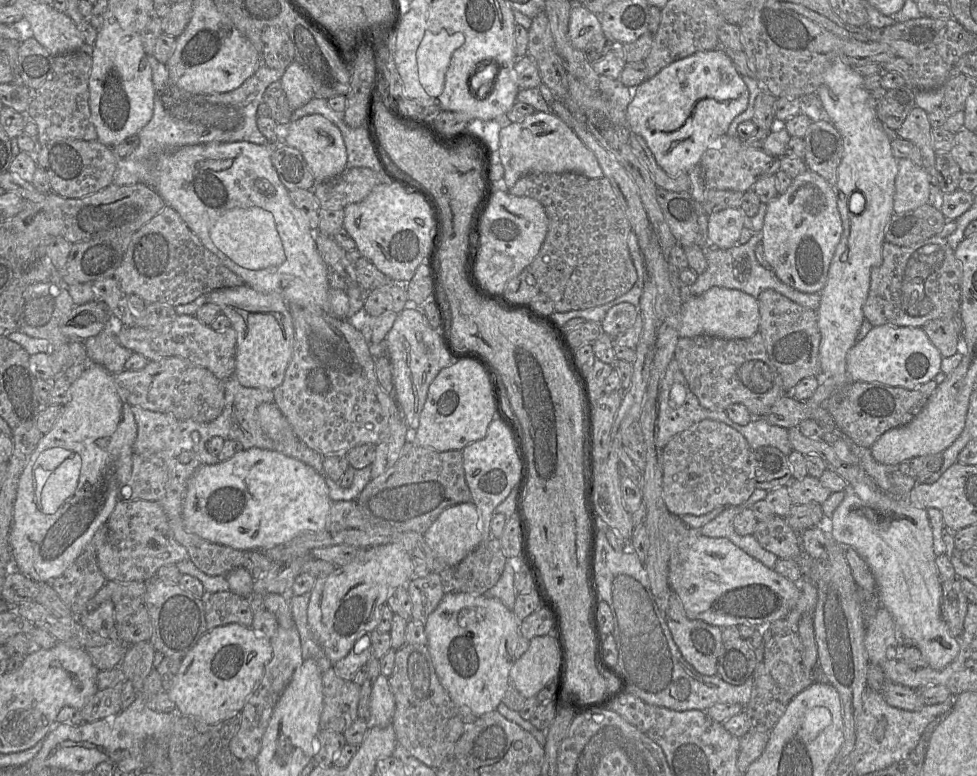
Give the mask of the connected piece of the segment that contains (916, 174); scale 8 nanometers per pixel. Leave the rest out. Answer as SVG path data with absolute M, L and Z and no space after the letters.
M898 159L893 210L902 213L929 203L930 180L923 166L908 159Z

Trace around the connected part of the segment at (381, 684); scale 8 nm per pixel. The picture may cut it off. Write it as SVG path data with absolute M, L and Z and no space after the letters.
M379 675L370 697L369 725L386 727L392 724L395 712L395 698L389 685L389 678Z

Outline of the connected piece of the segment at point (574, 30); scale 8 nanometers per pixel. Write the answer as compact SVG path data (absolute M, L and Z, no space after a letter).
M573 4L570 11L568 37L572 46L584 51L595 35L603 33L600 15L590 12L581 4Z

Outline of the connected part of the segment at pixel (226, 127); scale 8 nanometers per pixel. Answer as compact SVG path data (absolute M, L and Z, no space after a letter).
M147 55L147 59L152 71L152 81L155 92L153 116L150 121L135 134L140 140L137 148L123 159L146 159L171 152L181 147L209 142L248 141L258 145L269 143L269 140L260 132L257 126L257 109L263 102L263 95L267 87L271 83L280 80L285 69L272 69L261 64L252 76L232 91L210 94L193 94L181 90L171 82L166 64L158 61L154 55Z

